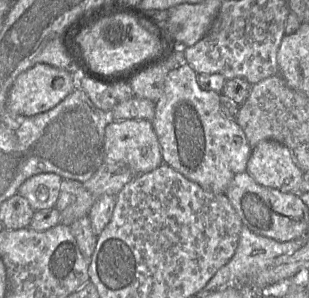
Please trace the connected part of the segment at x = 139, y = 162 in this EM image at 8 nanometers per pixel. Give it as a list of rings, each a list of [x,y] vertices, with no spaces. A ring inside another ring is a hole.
[[[144,119],[111,121],[105,129],[105,161],[125,163],[137,175],[161,166],[161,146],[152,122]]]

